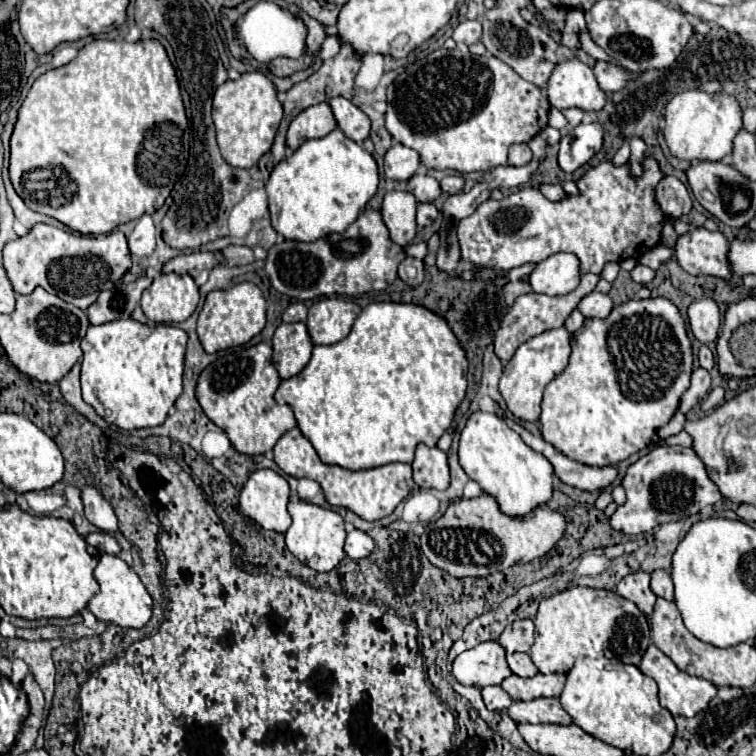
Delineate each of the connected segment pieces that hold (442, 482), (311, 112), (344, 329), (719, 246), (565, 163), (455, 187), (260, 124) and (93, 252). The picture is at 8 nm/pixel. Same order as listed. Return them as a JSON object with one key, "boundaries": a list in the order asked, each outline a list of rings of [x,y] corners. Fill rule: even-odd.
{"boundaries":[[[[419,445],[415,453],[413,479],[421,489],[447,489],[451,483],[447,453],[439,447]]],[[[319,103],[313,105],[305,111],[301,111],[289,125],[287,131],[287,147],[289,149],[299,149],[303,141],[307,139],[321,139],[329,135],[333,129],[337,129],[335,115],[329,107],[329,103]]],[[[319,299],[309,307],[307,329],[313,345],[333,345],[345,339],[361,307],[345,299]]],[[[693,229],[677,239],[677,263],[691,275],[711,275],[729,281],[733,277],[729,263],[729,241],[721,231]]],[[[599,123],[579,125],[573,133],[567,133],[559,141],[559,167],[565,173],[573,173],[583,167],[603,145],[603,127]]],[[[445,175],[441,179],[441,189],[443,189],[445,195],[455,195],[455,193],[459,193],[463,189],[463,183],[465,181],[463,181],[461,175]]],[[[261,71],[243,73],[237,81],[225,81],[213,95],[213,121],[217,129],[217,143],[223,159],[241,169],[251,169],[271,151],[279,123],[283,119],[283,105],[277,99],[277,89]]],[[[39,223],[27,235],[17,237],[3,247],[3,265],[15,293],[27,295],[35,287],[43,287],[45,291],[77,305],[79,309],[87,309],[99,295],[99,277],[101,291],[113,289],[117,281],[129,271],[131,253],[127,247],[127,237],[121,231],[87,237]]]]}

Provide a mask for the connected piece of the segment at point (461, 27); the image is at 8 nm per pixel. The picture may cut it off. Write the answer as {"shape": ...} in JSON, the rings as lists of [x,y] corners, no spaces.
{"shape":[[[461,21],[453,31],[453,39],[457,41],[457,45],[473,45],[481,41],[481,35],[483,27],[479,21]]]}

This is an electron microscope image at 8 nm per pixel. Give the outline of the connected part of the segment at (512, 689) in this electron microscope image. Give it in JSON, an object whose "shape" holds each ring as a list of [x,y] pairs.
{"shape":[[[537,673],[535,677],[523,679],[519,675],[507,677],[501,687],[511,695],[511,699],[533,701],[539,697],[559,697],[565,685],[565,675],[543,675]]]}

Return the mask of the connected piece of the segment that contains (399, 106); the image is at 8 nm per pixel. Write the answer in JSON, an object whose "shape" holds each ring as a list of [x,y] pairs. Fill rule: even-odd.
{"shape":[[[437,49],[407,65],[387,89],[387,131],[421,155],[429,169],[451,169],[457,173],[489,171],[507,163],[507,149],[513,143],[527,143],[547,127],[549,101],[543,91],[521,79],[507,63],[493,55],[471,55],[467,49]]]}

